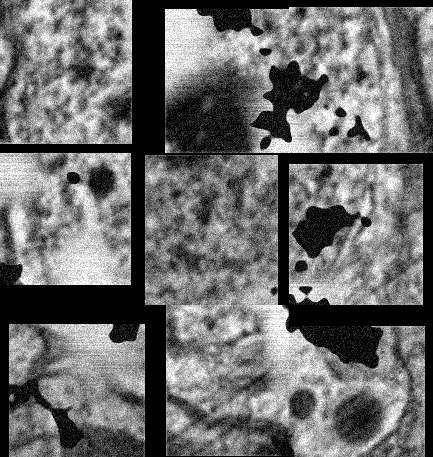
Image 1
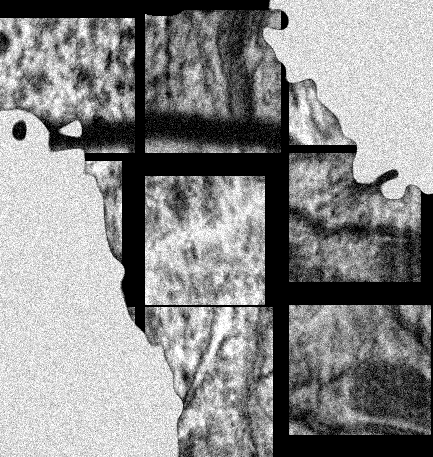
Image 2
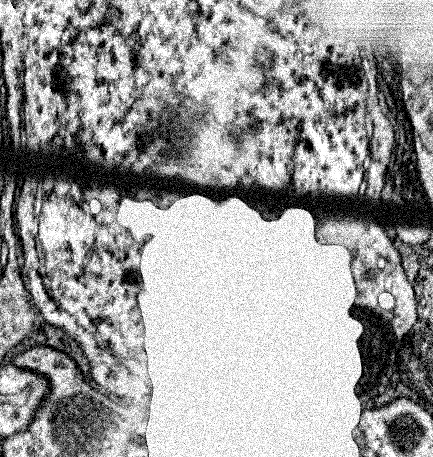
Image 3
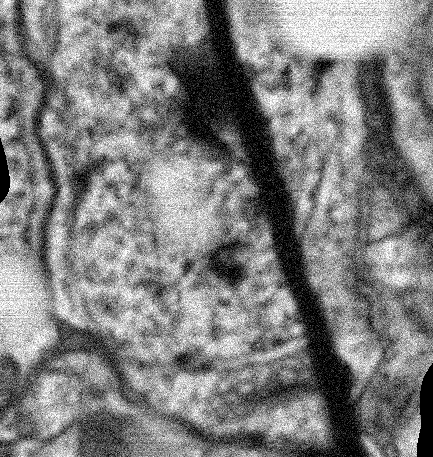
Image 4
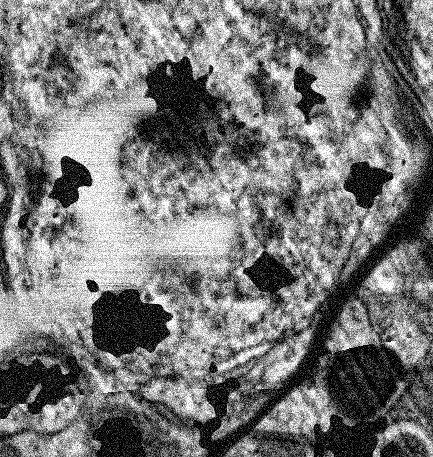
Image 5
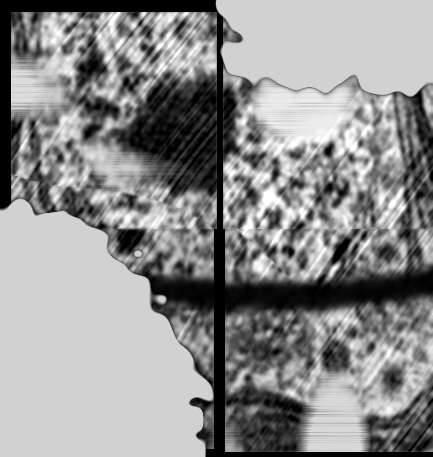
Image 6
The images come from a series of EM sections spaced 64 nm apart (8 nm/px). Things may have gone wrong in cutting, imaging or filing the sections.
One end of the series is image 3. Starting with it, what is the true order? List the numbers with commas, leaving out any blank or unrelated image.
3, 5, 4, 2, 1, 6

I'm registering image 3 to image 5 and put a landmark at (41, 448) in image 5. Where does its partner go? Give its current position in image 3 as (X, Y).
(14, 449)

